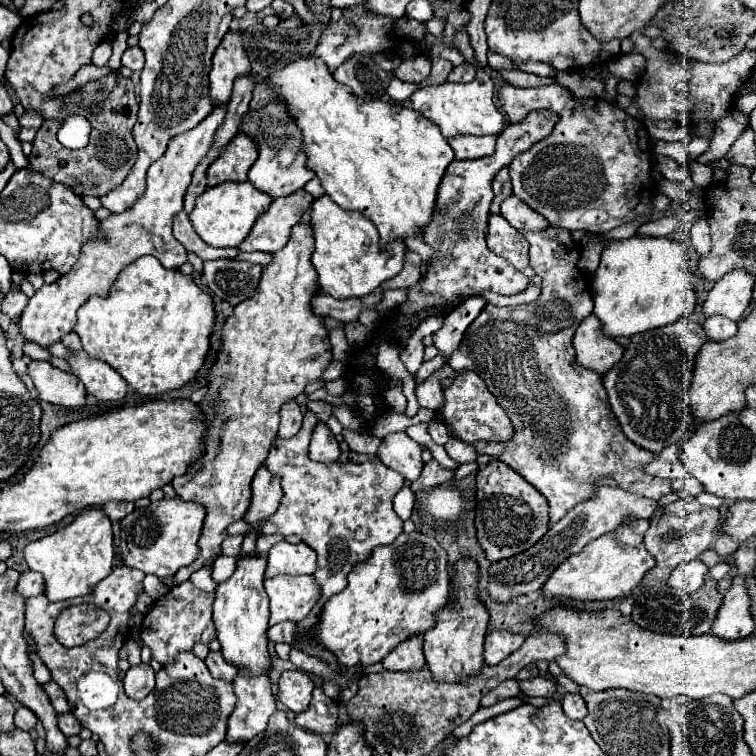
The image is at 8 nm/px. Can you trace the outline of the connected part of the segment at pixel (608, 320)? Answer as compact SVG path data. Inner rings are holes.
M667 238L615 240L601 252L599 268L593 272L593 314L601 322L601 334L609 338L635 336L653 328L673 324L695 308L695 290L681 270L685 248Z

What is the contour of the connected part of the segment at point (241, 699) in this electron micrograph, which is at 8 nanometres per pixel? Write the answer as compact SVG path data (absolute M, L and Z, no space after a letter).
M239 670L233 688L235 688L237 704L233 714L229 716L225 742L245 744L253 736L265 732L269 716L277 710L275 698L271 694L271 684L265 674L249 676L247 672Z

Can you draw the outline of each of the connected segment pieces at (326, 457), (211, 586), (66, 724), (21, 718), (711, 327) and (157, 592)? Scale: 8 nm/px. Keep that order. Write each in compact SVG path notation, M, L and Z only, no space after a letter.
M319 422L309 446L309 458L317 462L335 462L341 456L341 446L337 438L331 434L329 426L325 422Z
M211 560L209 564L203 564L193 576L191 576L191 582L197 586L197 588L203 588L203 590L209 590L209 592L215 592L217 590L217 582L213 580L213 562Z
M59 714L59 730L69 738L81 732L81 724L73 714Z
M19 706L15 712L15 726L29 732L31 728L35 728L35 724L37 724L37 716L33 716L33 712L29 708Z
M723 316L707 318L703 328L705 328L705 334L707 334L709 342L721 342L725 338L731 338L737 332L737 324L731 322L729 318L723 318Z
M145 576L143 586L145 586L145 594L149 594L153 600L159 600L169 590L167 584L161 582L157 576Z

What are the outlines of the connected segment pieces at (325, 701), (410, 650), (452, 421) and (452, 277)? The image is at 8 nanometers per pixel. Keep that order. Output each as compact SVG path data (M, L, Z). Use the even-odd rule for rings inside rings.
M315 688L313 690L313 700L309 704L309 708L301 714L295 716L295 722L315 734L335 734L337 732L337 702L329 700L329 696L325 696L323 688Z
M413 636L411 640L401 642L397 648L393 648L393 652L389 652L389 656L385 656L383 666L387 670L405 670L405 672L413 672L417 668L425 666L425 656L423 656L423 636Z
M461 370L453 376L451 384L441 390L443 392L443 406L437 410L437 418L451 426L455 436L461 442L479 442L479 440L495 440L505 442L513 438L513 422L509 420L507 412L497 404L497 398L489 392L485 382L473 370Z
M535 110L527 114L521 122L509 124L499 136L493 156L479 160L453 160L439 184L437 208L433 220L423 230L423 242L429 244L437 254L427 270L427 276L409 290L409 298L405 304L397 308L393 318L387 318L379 324L381 338L391 338L395 326L413 324L417 326L423 318L439 312L449 312L457 304L461 304L469 296L481 296L483 290L495 290L499 294L517 294L527 288L529 278L521 276L511 264L507 264L501 256L495 256L485 244L485 230L489 218L489 204L493 200L491 180L499 168L509 166L511 160L525 152L531 144L549 136L557 122L557 114L549 110ZM467 220L467 222L463 222Z

